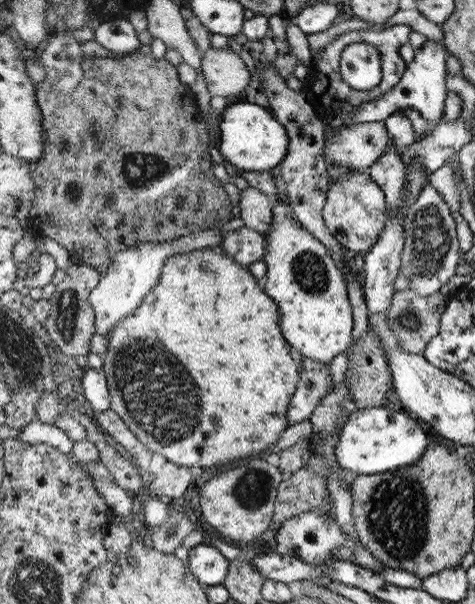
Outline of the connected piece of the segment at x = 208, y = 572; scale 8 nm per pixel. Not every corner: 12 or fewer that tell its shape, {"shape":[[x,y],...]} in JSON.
{"shape":[[211,544],[193,546],[188,567],[204,586],[222,584],[228,559]]}

